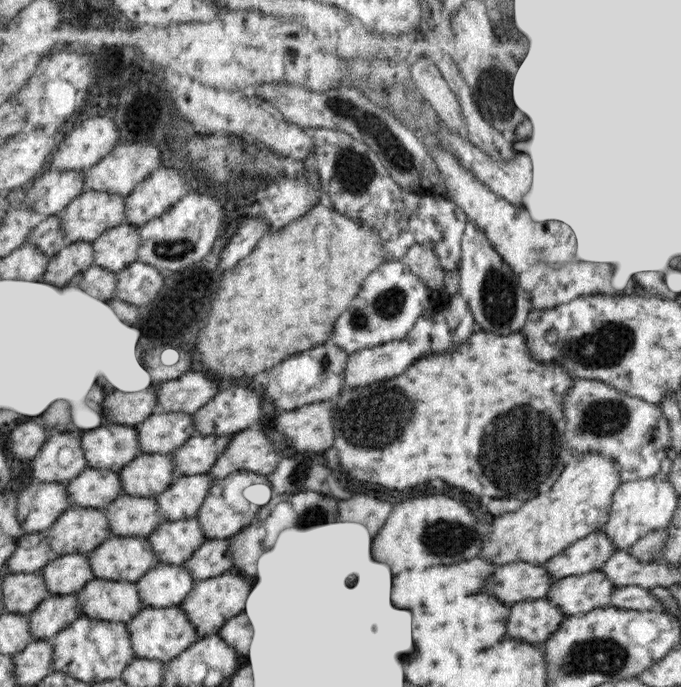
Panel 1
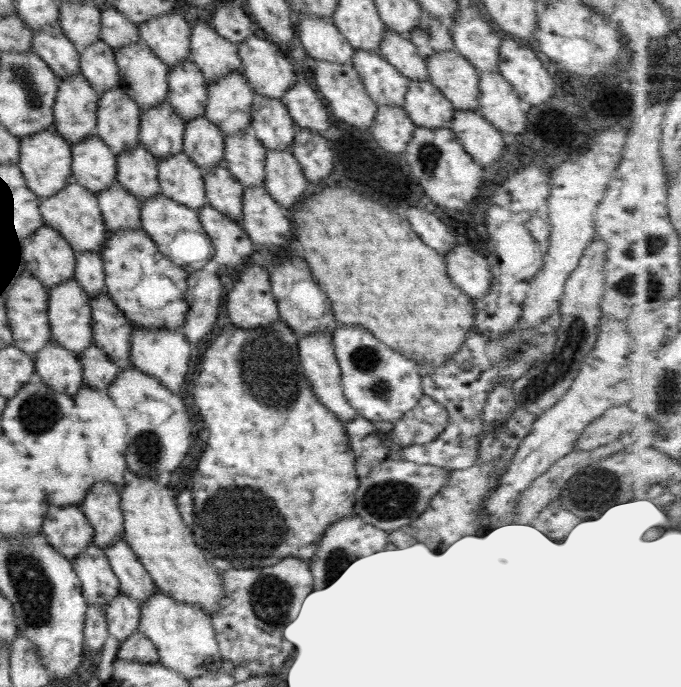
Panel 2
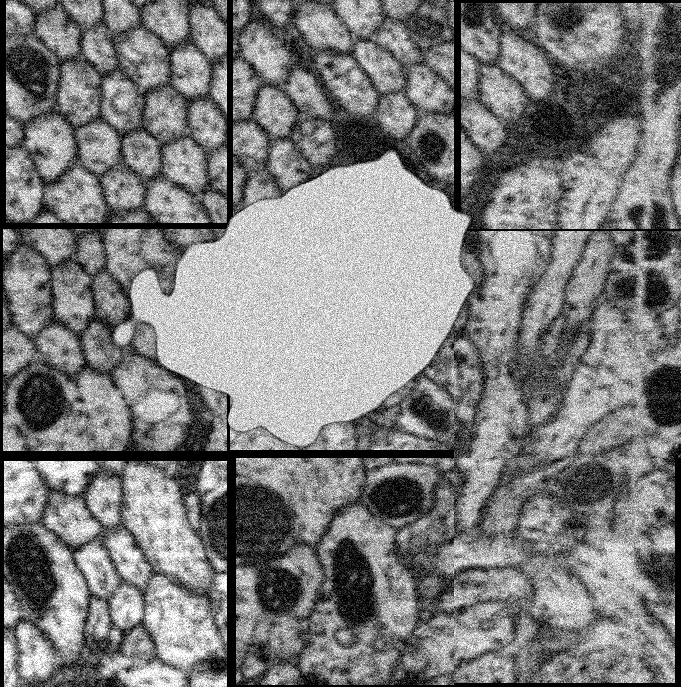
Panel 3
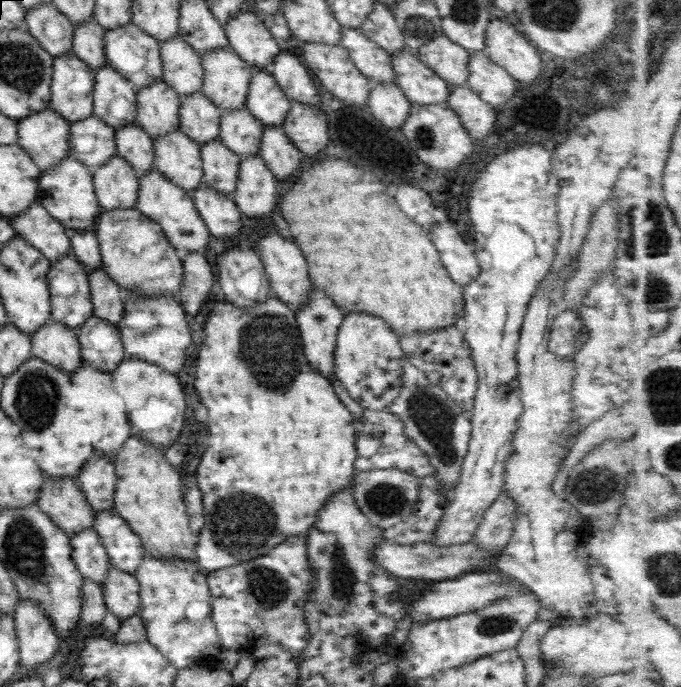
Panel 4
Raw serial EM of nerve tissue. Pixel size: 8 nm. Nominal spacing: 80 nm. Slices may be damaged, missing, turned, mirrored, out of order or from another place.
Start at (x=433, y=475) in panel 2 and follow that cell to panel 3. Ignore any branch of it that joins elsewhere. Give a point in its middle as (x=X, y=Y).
(x=395, y=493)

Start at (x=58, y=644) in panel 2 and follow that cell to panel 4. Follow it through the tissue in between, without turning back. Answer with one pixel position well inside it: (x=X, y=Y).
(x=37, y=555)

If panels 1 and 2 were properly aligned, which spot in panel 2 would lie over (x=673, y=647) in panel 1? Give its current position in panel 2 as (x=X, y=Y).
(x=47, y=685)

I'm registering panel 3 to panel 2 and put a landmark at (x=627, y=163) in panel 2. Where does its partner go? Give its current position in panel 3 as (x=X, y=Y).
(x=634, y=166)

